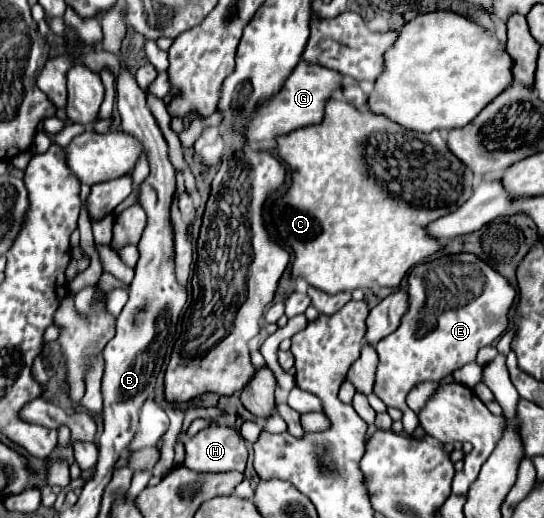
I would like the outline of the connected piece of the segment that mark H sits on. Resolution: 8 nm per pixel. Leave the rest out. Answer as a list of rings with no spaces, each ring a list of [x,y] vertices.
[[[213,424],[185,440],[185,466],[195,472],[245,472],[247,440],[237,428]]]

